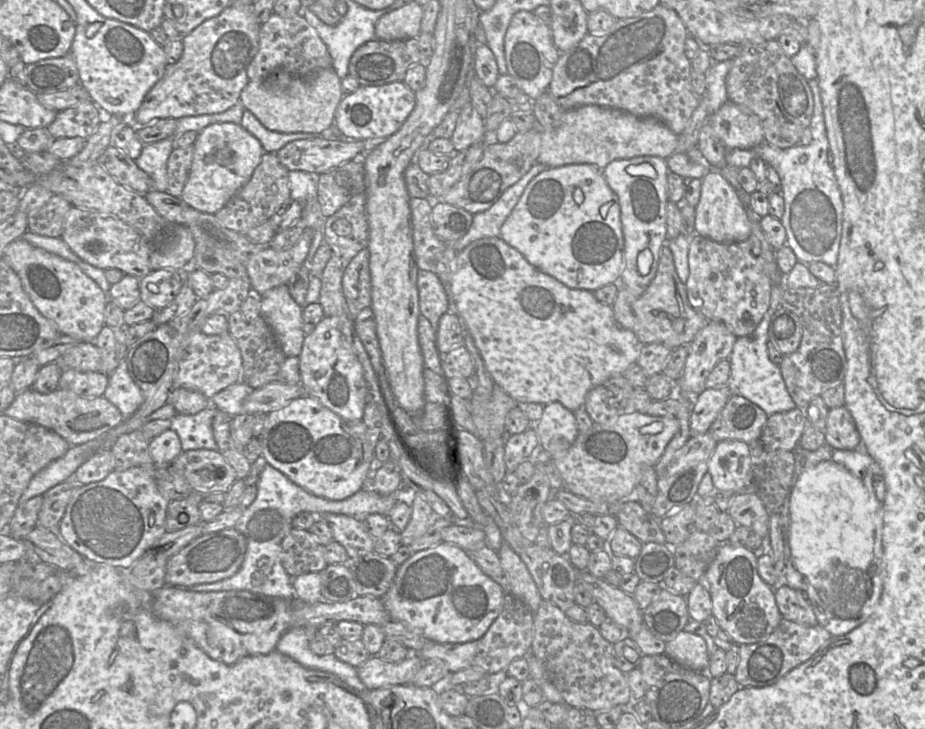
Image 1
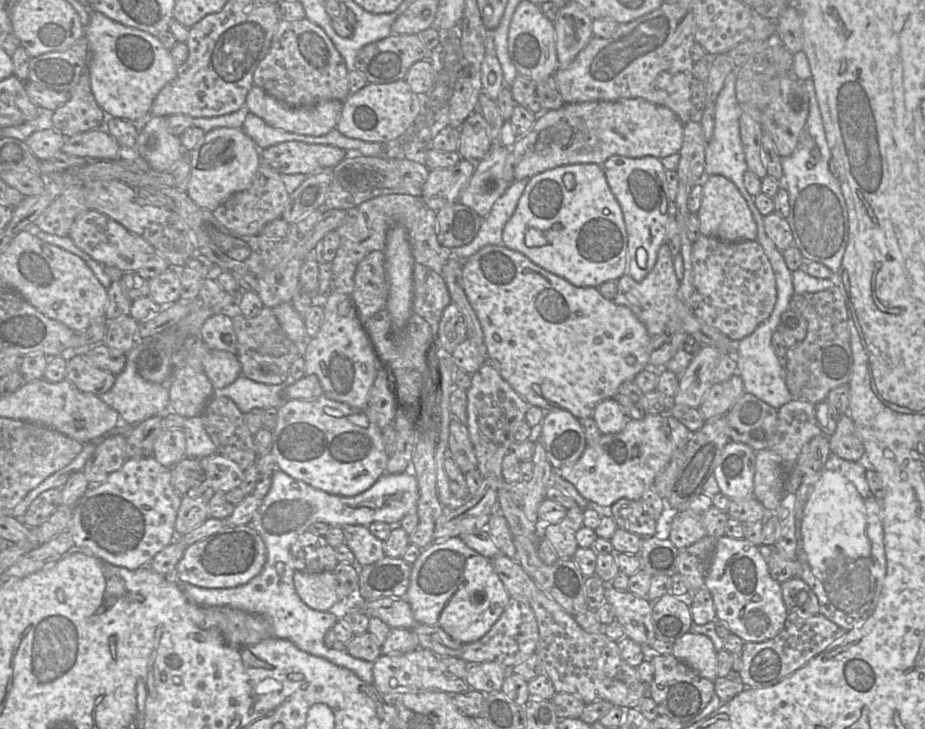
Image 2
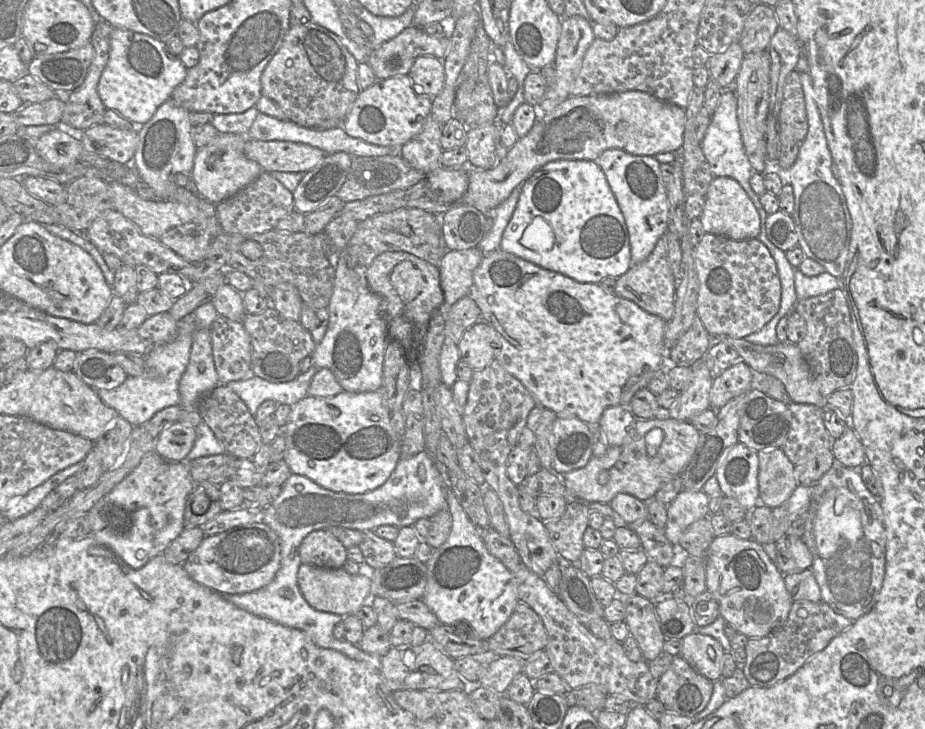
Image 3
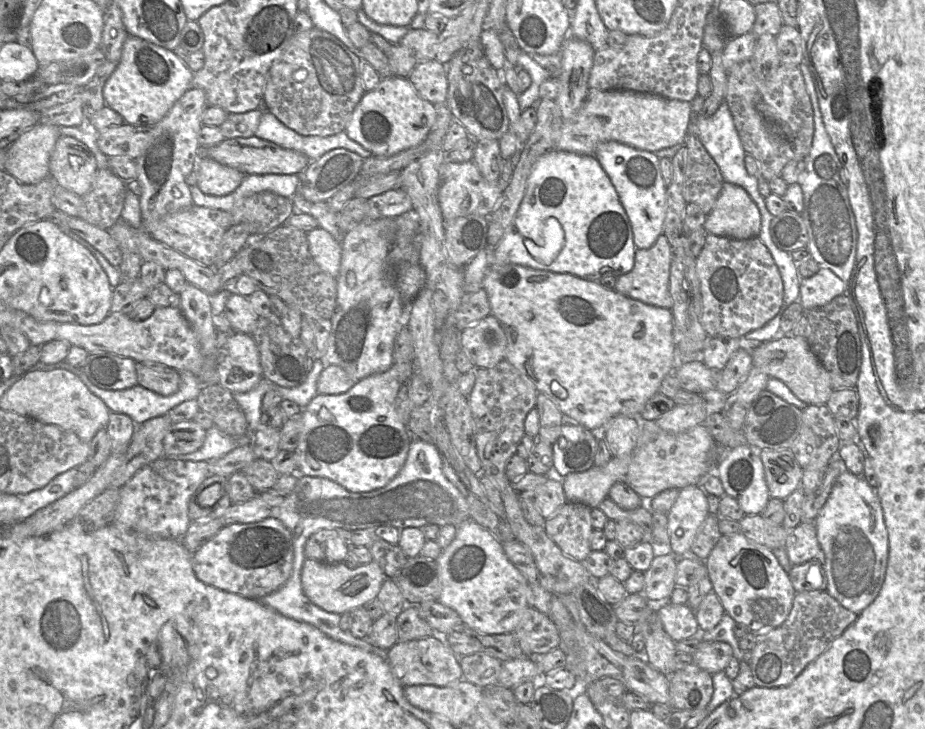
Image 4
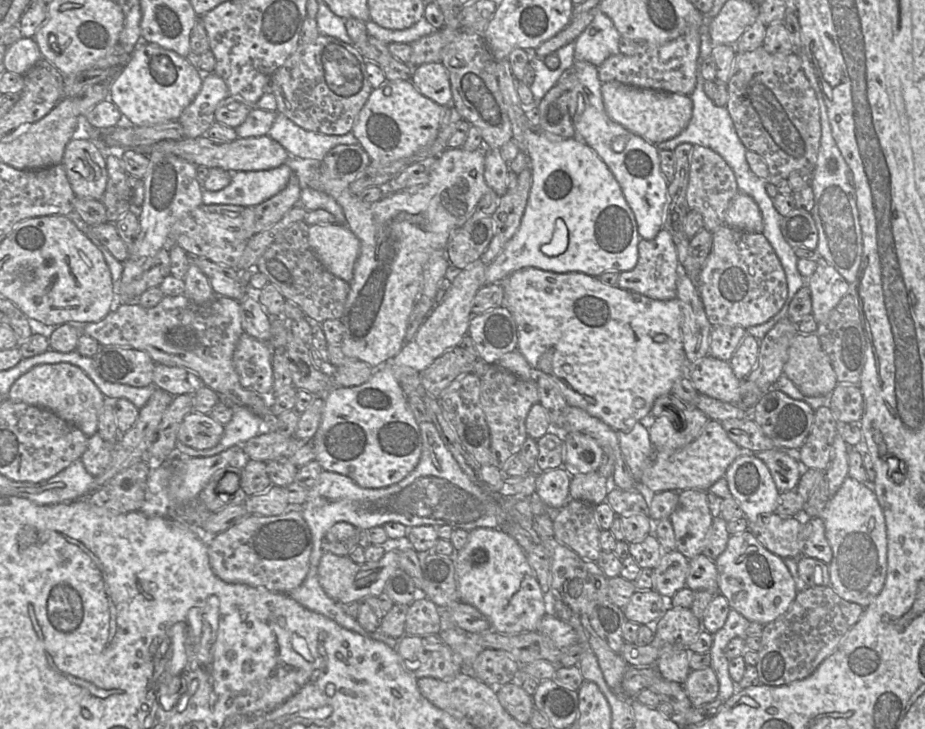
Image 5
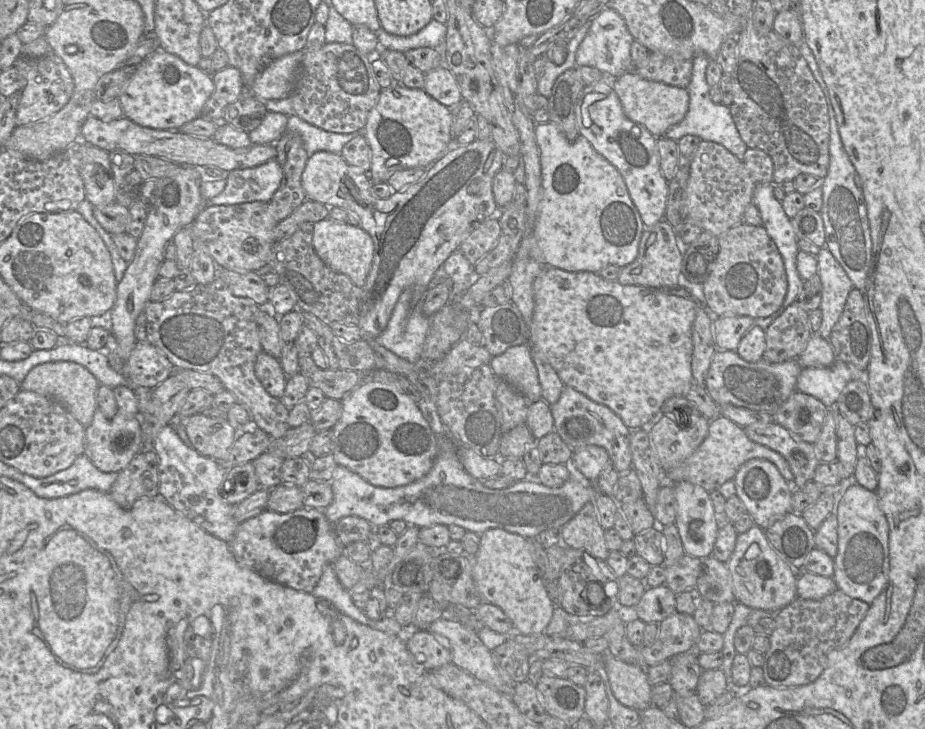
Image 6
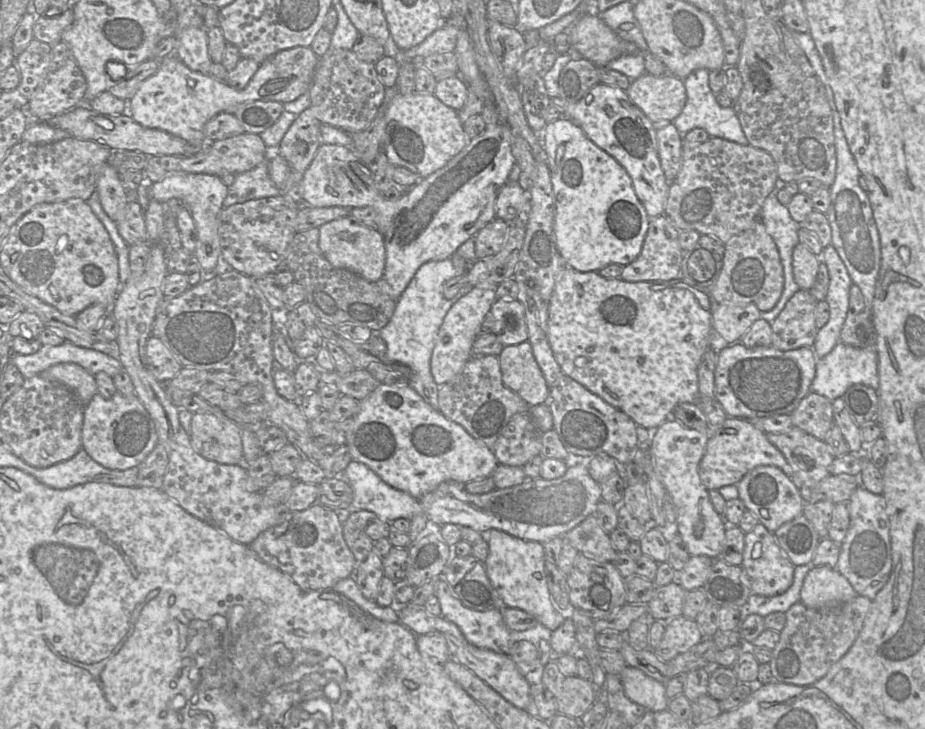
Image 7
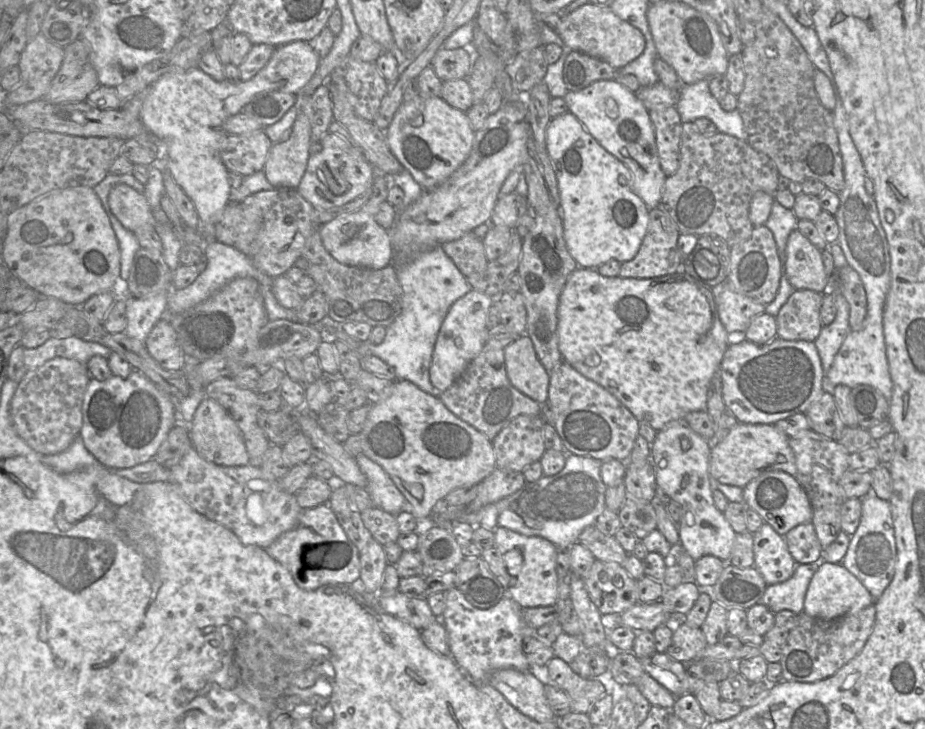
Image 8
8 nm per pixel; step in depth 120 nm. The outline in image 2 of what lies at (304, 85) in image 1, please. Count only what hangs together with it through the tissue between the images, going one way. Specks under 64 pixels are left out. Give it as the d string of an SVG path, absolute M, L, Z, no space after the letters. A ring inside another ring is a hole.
M254 84L246 97L245 104L251 113L261 117L273 127L301 135L321 136L337 126L343 101L329 100L315 106L293 107L280 102L266 93L263 88Z

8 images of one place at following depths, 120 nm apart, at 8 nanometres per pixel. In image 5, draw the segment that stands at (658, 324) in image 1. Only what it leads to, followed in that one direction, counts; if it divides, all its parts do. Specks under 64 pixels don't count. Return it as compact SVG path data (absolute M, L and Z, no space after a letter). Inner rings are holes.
M662 228L652 240L640 239L638 262L630 271L620 272L617 287L630 290L655 300L671 300L677 297L678 254L670 233ZM816 332L798 333L790 342L783 375L805 396L829 396L837 379Z

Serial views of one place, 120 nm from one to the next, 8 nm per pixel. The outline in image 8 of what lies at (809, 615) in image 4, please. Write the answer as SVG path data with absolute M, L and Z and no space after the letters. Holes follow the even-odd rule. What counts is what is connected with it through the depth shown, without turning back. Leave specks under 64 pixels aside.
M874 604L855 615L845 615L830 621L812 618L805 612L798 614L797 624L789 631L786 643L782 646L779 663L783 680L814 683L833 676L862 651L872 633L875 619Z

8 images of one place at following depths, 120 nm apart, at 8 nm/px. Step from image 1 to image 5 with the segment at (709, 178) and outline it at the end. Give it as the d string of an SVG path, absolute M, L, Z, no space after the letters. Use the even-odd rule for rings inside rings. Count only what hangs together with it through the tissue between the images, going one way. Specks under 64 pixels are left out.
M739 192L731 201L726 213L725 224L747 232L763 232L763 218L754 199Z

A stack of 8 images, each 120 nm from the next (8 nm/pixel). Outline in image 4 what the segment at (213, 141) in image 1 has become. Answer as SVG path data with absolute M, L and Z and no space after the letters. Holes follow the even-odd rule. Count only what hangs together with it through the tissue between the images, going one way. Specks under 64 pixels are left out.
M201 153L197 185L207 195L225 196L232 193L243 181L245 174L223 165Z

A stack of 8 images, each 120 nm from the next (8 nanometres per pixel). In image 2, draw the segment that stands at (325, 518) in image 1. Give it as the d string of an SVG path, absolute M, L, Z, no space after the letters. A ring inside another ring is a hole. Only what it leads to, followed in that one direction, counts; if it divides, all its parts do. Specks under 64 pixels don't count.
M364 525L342 526L345 544L354 554L356 565L363 567L385 556L383 541L375 537Z

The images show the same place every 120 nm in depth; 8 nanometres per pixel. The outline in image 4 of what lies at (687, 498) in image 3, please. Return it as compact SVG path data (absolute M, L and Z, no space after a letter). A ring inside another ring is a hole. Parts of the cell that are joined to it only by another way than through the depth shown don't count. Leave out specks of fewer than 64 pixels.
M700 485L679 490L679 495L668 515L669 548L681 555L691 549L694 538L709 515L707 494Z

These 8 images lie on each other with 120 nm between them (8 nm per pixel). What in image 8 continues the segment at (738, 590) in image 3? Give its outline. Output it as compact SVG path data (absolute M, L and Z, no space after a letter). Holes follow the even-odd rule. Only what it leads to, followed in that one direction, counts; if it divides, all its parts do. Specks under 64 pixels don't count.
M769 524L753 533L754 568L762 575L767 585L788 580L798 564L790 554L784 537Z

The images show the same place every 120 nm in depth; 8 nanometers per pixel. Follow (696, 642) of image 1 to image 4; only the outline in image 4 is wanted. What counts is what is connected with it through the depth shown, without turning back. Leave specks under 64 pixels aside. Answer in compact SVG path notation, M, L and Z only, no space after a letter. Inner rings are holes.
M701 641L692 657L693 664L713 675L725 670L733 657L733 649L726 642Z

